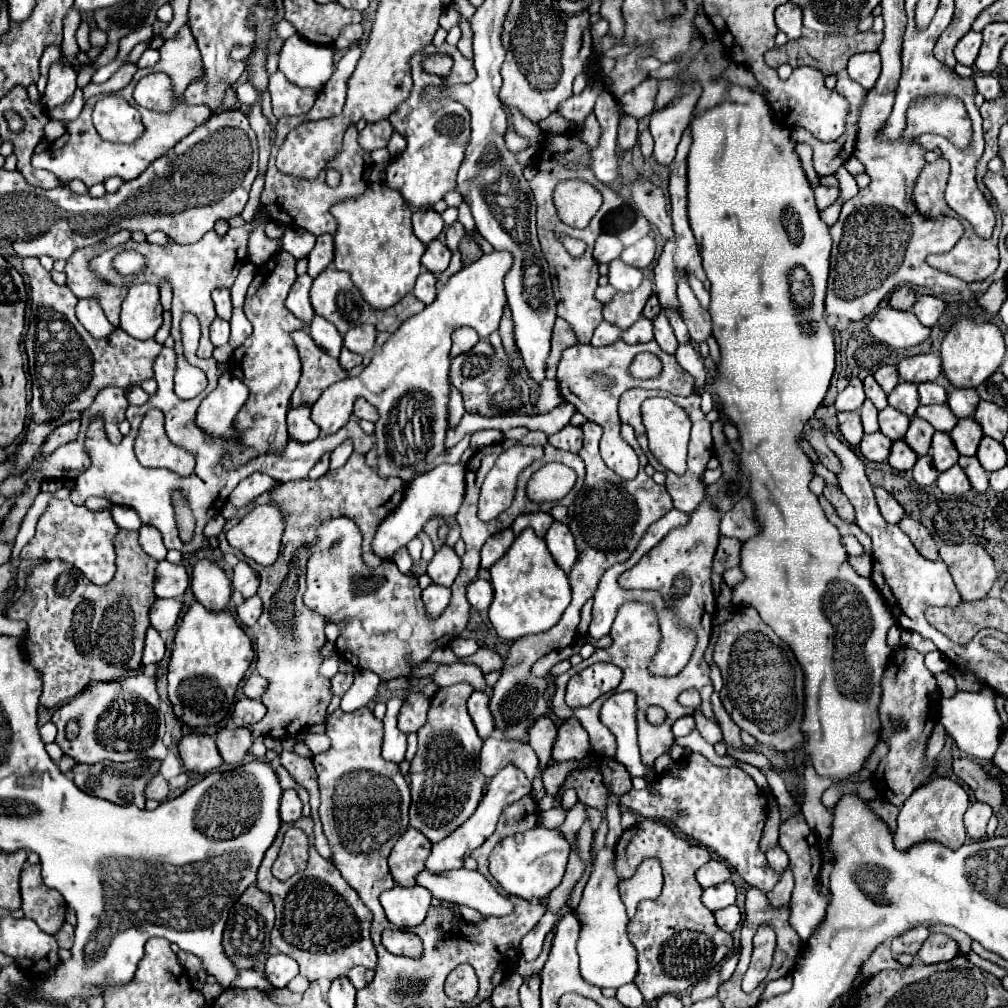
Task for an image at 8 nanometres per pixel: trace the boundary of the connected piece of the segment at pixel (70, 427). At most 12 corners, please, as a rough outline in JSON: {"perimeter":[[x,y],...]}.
{"perimeter":[[80,421],[56,427],[44,441],[42,455],[76,439]]}

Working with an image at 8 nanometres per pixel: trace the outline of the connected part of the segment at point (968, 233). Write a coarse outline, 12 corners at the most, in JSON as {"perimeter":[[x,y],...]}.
{"perimeter":[[1001,214],[990,239],[968,221],[952,251],[928,263],[966,283],[984,281],[999,265]]}

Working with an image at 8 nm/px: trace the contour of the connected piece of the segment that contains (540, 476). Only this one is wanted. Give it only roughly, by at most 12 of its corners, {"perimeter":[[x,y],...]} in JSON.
{"perimeter":[[548,463],[528,481],[536,503],[558,501],[574,486],[573,469]]}

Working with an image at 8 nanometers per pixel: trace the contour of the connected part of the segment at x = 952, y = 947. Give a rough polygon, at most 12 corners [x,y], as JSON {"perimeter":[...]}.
{"perimeter":[[932,933],[916,957],[942,963],[958,955],[958,943],[944,933]]}

